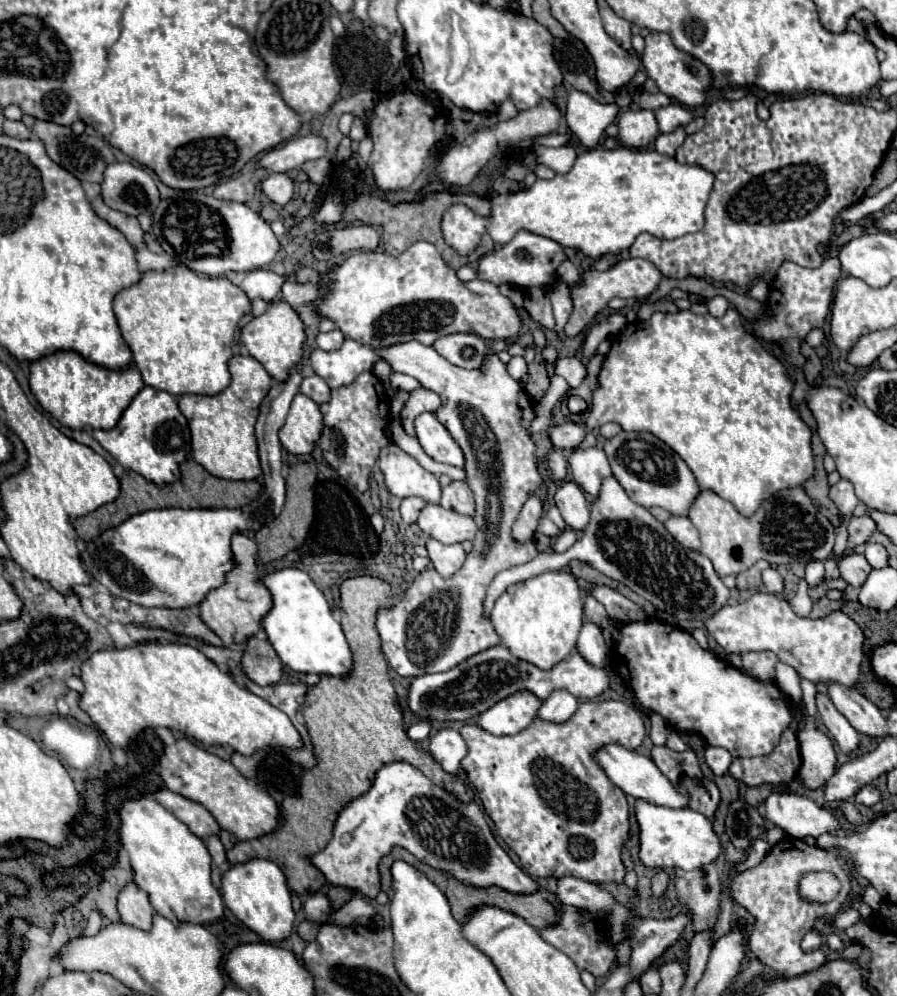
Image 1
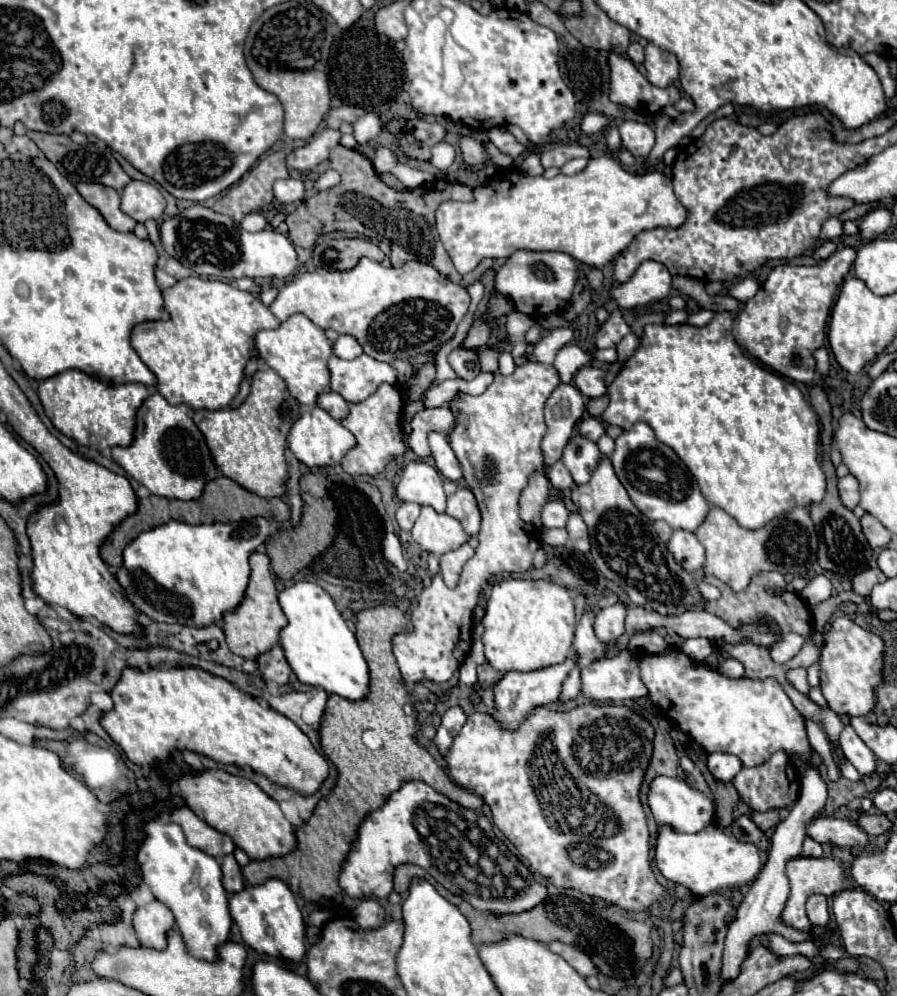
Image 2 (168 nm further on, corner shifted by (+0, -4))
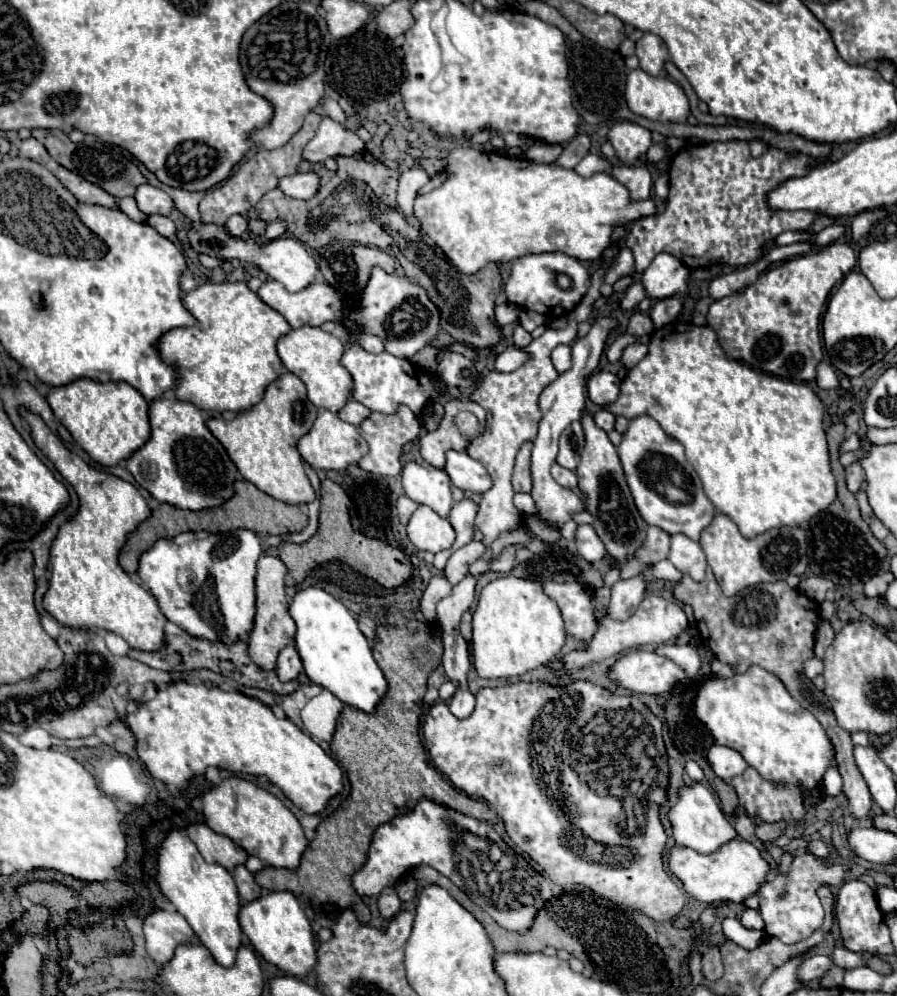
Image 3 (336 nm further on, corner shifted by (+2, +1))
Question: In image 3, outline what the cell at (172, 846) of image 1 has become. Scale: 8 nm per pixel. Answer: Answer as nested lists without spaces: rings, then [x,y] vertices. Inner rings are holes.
[[[171,831],[159,849],[157,881],[163,895],[177,907],[177,911],[189,921],[199,941],[211,951],[215,961],[223,967],[235,963],[237,949],[241,947],[239,911],[241,899],[237,885],[227,869],[215,863],[205,863],[195,843],[179,831]]]

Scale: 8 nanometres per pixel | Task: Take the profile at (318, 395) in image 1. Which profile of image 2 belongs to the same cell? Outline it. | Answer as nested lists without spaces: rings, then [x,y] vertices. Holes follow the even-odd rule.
[[[331,390],[319,394],[317,406],[323,408],[323,410],[327,410],[335,420],[345,418],[345,416],[347,416],[347,410],[349,410],[349,404],[347,404],[339,394],[335,394],[335,392],[331,392]]]

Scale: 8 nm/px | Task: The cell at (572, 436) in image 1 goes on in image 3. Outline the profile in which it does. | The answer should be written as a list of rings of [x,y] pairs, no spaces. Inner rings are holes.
[[[601,409],[595,413],[595,423],[605,429],[605,431],[613,431],[615,427],[615,415],[609,409]]]

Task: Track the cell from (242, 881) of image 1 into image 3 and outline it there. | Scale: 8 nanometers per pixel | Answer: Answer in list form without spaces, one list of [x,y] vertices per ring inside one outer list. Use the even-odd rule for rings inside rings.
[[[269,893],[259,897],[257,901],[247,903],[239,915],[241,929],[253,943],[253,947],[263,955],[265,961],[279,967],[285,975],[293,977],[307,977],[317,965],[317,949],[315,949],[315,935],[309,925],[309,919],[297,899],[287,893]]]

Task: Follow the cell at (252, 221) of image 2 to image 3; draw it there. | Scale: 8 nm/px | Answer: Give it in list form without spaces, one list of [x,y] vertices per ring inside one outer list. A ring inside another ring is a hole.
[[[231,215],[225,223],[225,229],[231,237],[241,237],[243,233],[247,233],[247,219],[241,215]]]

